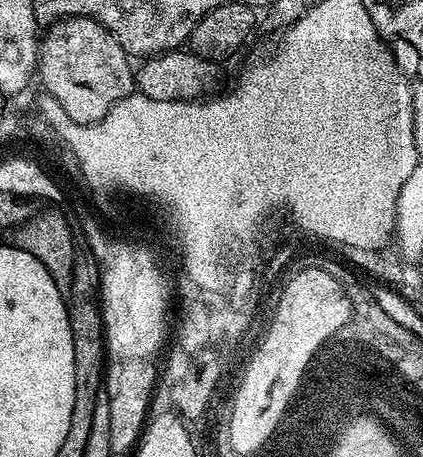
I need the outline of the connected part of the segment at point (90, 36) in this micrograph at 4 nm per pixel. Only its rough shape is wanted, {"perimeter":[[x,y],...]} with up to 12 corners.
{"perimeter":[[68,16],[42,33],[37,76],[78,124],[133,92],[104,24]]}

